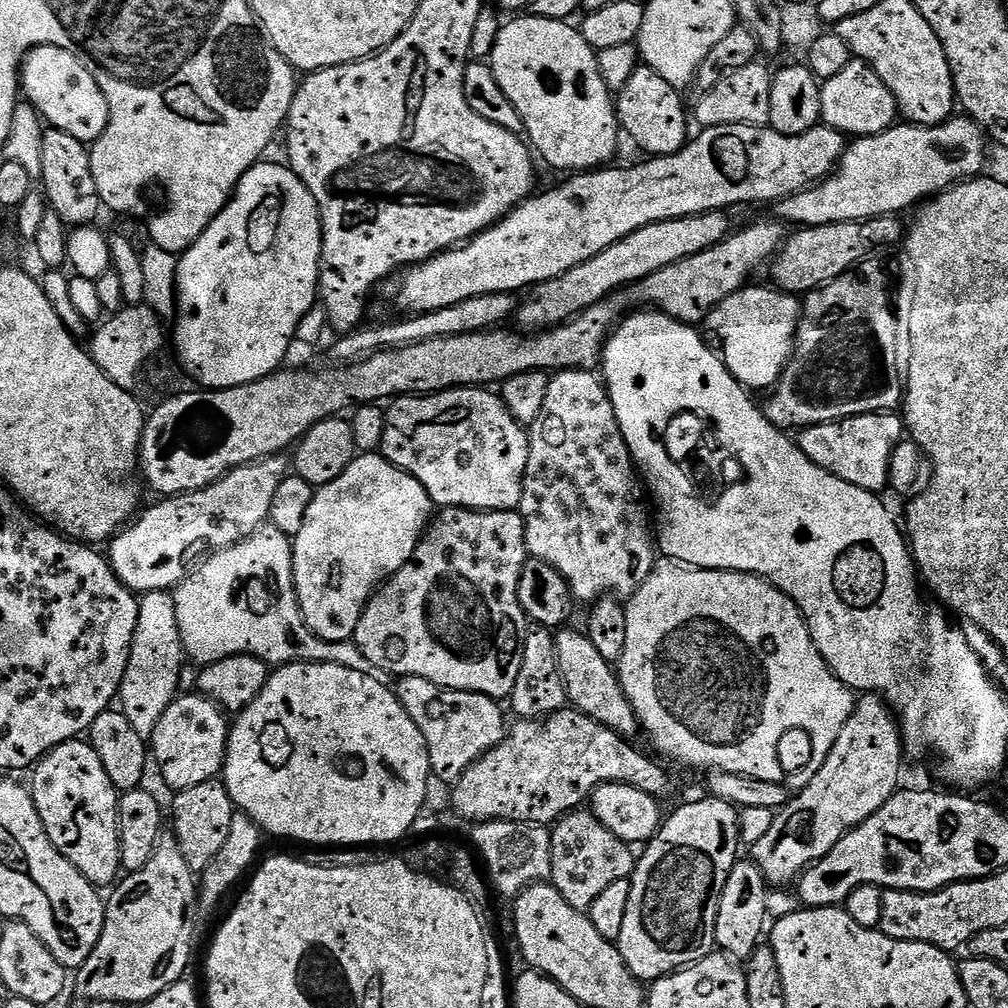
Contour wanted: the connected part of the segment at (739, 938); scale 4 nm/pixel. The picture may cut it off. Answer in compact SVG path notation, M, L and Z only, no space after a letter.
M751 858L737 859L736 865L730 870L730 878L726 878L726 886L718 902L718 922L714 922L717 949L727 952L737 961L744 962L761 947L760 935L763 932L765 935L766 925L769 923L768 891L768 880L756 861Z

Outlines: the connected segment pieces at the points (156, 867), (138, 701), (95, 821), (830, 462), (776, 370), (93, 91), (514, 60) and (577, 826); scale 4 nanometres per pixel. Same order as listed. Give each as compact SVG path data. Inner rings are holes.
M164 834L161 835L150 862L146 862L142 870L127 873L111 892L112 897L107 897L104 905L102 938L98 938L98 946L94 946L85 955L88 956L85 960L83 957L82 963L75 969L74 988L76 984L77 994L84 1000L93 1000L96 1004L144 1006L149 1000L162 994L162 990L185 979L184 971L192 960L192 947L196 944L198 876L190 870L190 866L186 866L186 858L182 858L182 850L175 835Z
M171 591L145 592L139 597L138 626L134 630L132 649L118 693L119 711L130 718L130 726L146 738L156 733L162 714L166 714L179 688L179 670L186 663L182 634L178 630L176 598Z
M77 738L58 745L35 765L32 774L32 801L52 845L93 886L115 885L122 872L120 796L91 743Z
M895 411L871 412L861 416L848 416L845 420L831 420L825 424L812 424L798 436L798 447L810 462L822 470L850 482L867 492L877 494L887 489L890 458L894 448L905 439L903 415Z
M775 286L752 287L742 287L730 294L730 298L714 306L706 321L707 335L718 345L718 351L724 357L724 365L730 370L730 374L734 374L738 383L749 390L771 390L792 359L802 300L799 295L781 292Z
M34 48L28 53L22 65L22 92L27 103L35 106L36 111L51 127L62 130L74 138L91 142L98 139L102 130L108 125L108 103L98 86L92 72L86 70L86 66L74 54L70 54L61 48Z
M520 14L509 20L512 21L501 27L490 63L494 78L498 78L498 86L502 86L506 98L514 102L522 118L531 147L538 156L540 151L541 158L550 167L565 168L568 174L599 170L611 165L612 155L622 141L622 129L616 119L614 94L606 82L602 82L602 74L598 70L596 49L586 42L579 27L562 20L547 20L531 14Z
M588 810L569 812L556 821L552 833L552 887L566 898L570 906L587 913L592 903L614 882L627 880L636 868L637 853L622 842Z

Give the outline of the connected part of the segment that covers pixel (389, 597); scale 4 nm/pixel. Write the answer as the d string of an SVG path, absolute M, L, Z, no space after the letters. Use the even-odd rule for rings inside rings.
M440 508L429 523L424 537L418 542L414 554L406 562L406 566L402 566L402 570L398 570L389 580L384 581L364 607L364 613L356 627L354 642L362 650L362 654L370 658L373 668L386 670L393 677L417 676L434 682L439 688L449 688L455 692L477 692L491 696L493 700L503 701L511 697L514 682L518 682L518 670L522 670L522 650L530 627L529 618L522 610L518 598L522 570L528 559L530 557L526 546L524 517L519 511L479 512L473 508Z

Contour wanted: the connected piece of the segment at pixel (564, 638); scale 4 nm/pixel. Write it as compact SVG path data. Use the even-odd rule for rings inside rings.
M565 626L555 633L560 673L568 691L568 704L575 708L576 711L594 718L602 726L614 730L619 736L625 738L635 737L635 732L639 733L641 731L640 721L637 720L636 711L633 710L628 695L624 693L624 688L620 685L617 669L609 664L606 658L602 658L602 654L598 654L598 646L594 646L594 642L590 642L587 631L580 629L579 632L578 629L572 627Z

